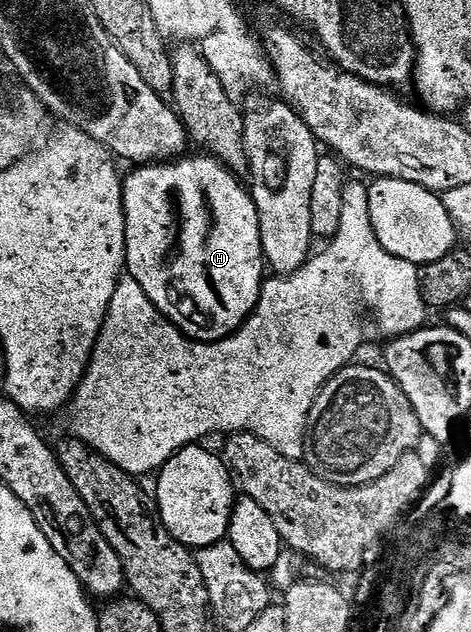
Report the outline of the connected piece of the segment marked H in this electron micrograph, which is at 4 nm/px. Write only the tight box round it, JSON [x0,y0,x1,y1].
[123,153,266,343]

